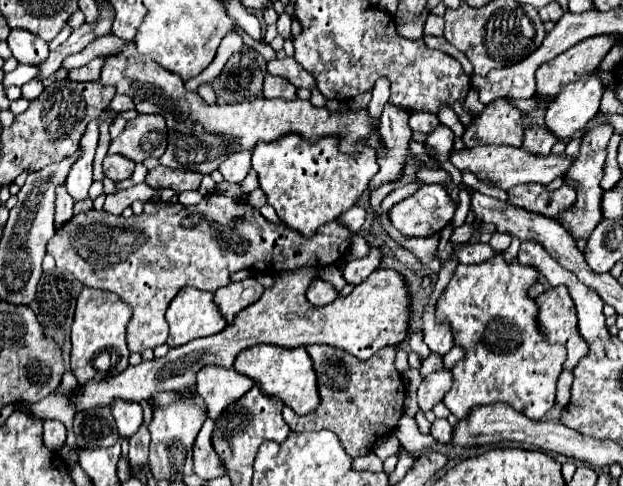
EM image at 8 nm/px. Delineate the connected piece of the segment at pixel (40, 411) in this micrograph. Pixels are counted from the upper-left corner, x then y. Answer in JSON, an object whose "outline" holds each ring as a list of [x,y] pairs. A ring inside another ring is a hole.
{"outline":[[[66,372],[62,376],[62,384],[58,386],[56,392],[46,396],[44,400],[36,404],[28,404],[34,416],[42,420],[60,420],[67,430],[67,439],[65,444],[72,449],[77,449],[76,438],[73,432],[74,404],[70,400],[70,392],[78,388],[78,382],[72,372]]]}

